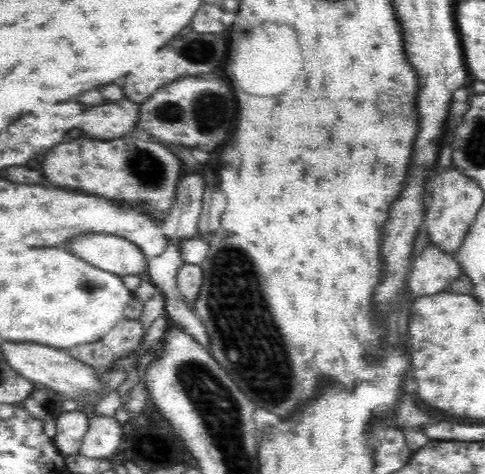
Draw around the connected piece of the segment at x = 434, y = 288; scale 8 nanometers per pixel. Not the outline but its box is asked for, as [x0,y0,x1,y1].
[406,243,461,297]

